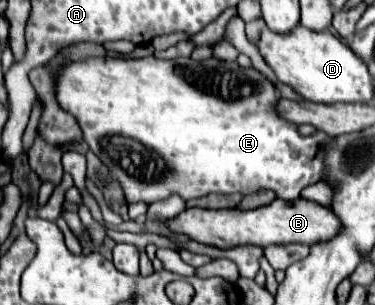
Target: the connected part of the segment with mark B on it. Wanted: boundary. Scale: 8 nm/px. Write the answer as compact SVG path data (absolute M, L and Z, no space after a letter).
M274 200L272 204L256 210L202 210L190 208L184 210L174 220L166 222L174 232L186 234L188 238L210 244L222 250L236 248L236 246L286 246L286 244L306 244L314 246L320 242L328 242L342 232L342 222L332 212L332 208L316 204L312 200L292 200L284 204L282 200Z

